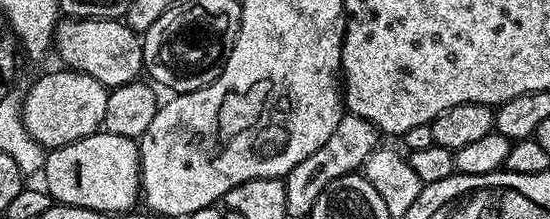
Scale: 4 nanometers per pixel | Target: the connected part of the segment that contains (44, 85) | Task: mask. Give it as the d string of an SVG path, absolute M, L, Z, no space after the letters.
M60 68L54 74L37 78L25 91L25 103L21 105L21 119L27 132L40 146L56 148L77 142L102 129L103 112L107 112L109 90L90 74Z

